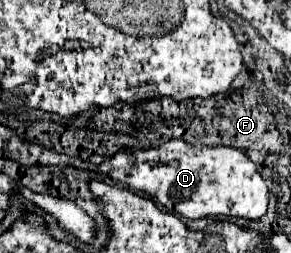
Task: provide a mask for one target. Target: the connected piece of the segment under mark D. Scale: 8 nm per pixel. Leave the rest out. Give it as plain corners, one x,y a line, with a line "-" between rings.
171,139
171,141
167,141
167,145
161,145
161,147
157,147
157,149
145,149
143,153
139,153
139,151
127,151
127,149
123,149
123,151
119,151
113,159
111,159
111,169
103,169
111,179
115,179
115,181
119,181
119,183
123,183
123,185
127,185
127,187
133,187
133,189
139,189
139,191
143,191
143,193
147,193
147,195
151,195
155,201
159,201
167,211
171,211
171,213
175,213
175,215
181,215
181,217
187,217
187,219
201,219
201,217
243,217
243,219
259,219
259,217
263,217
265,215
265,211
267,211
267,203
269,203
269,193
267,193
267,185
265,185
265,181
263,181
263,177
259,175
259,171
257,171
257,167
245,157
245,153
241,153
241,151
237,151
237,149
233,149
233,147
191,147
191,145
187,145
185,141
179,141
179,139

